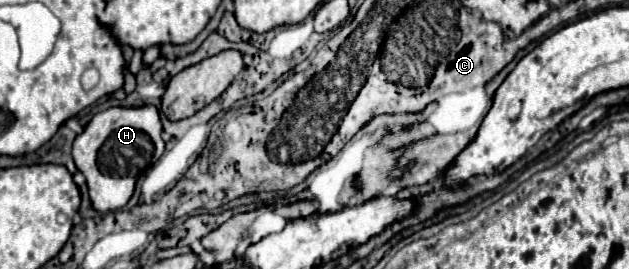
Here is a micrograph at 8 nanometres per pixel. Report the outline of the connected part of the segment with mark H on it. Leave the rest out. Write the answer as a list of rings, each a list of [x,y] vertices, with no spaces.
[[[151,104],[113,106],[91,118],[73,142],[73,160],[87,180],[91,206],[97,212],[121,210],[129,202],[137,178],[151,168],[165,150],[161,132],[159,112]]]

